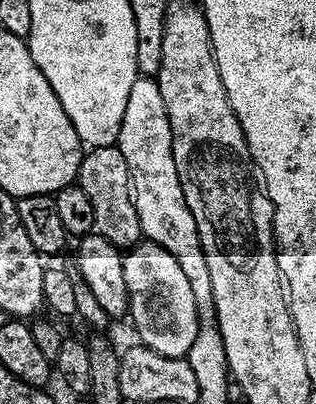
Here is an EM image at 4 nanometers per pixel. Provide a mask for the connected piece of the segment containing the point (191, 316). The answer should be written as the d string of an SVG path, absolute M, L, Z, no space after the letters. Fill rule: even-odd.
M131 249L122 259L124 280L128 284L130 293L129 321L134 321L134 326L138 329L139 336L142 337L139 338L141 345L152 348L152 352L160 352L160 356L185 358L186 353L192 348L192 340L196 340L198 331L198 309L196 300L192 296L192 284L188 284L188 279L180 269L180 264L176 264L176 260L172 260L172 256L167 250L142 249Z

